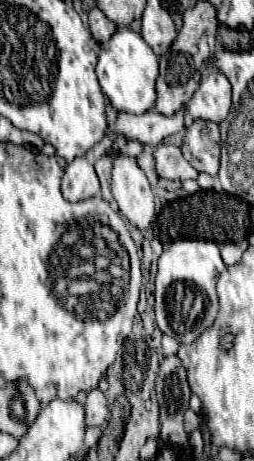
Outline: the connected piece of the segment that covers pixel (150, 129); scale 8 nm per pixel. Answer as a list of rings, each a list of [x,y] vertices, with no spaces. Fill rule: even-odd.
[[[185,105],[175,115],[159,115],[155,109],[143,115],[127,115],[119,113],[115,125],[109,125],[109,131],[125,135],[127,139],[139,141],[143,145],[157,145],[165,137],[179,133],[183,129]]]

